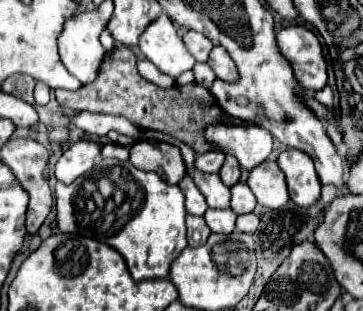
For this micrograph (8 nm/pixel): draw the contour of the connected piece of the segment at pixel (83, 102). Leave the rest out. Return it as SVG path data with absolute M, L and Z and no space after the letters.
M117 46L111 52L105 54L101 62L101 70L95 82L89 86L81 86L75 92L69 90L55 90L55 100L59 106L73 108L73 110L87 110L87 112L101 112L101 114L113 114L113 116L123 116L131 120L137 128L141 130L159 130L159 132L169 132L177 134L181 140L185 140L197 154L209 152L209 150L219 150L205 138L205 128L213 122L229 122L237 126L255 126L253 122L243 122L243 120L233 120L229 118L217 104L213 94L197 82L185 84L185 86L171 86L171 88L159 88L145 78L137 74L137 56L131 48L127 46Z

